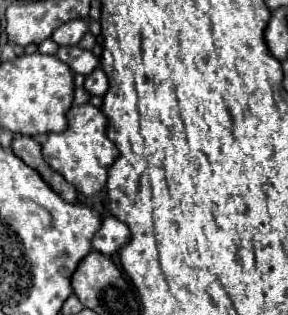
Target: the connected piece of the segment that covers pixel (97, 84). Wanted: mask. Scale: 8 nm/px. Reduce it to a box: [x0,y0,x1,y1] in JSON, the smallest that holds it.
[85,68,109,96]

